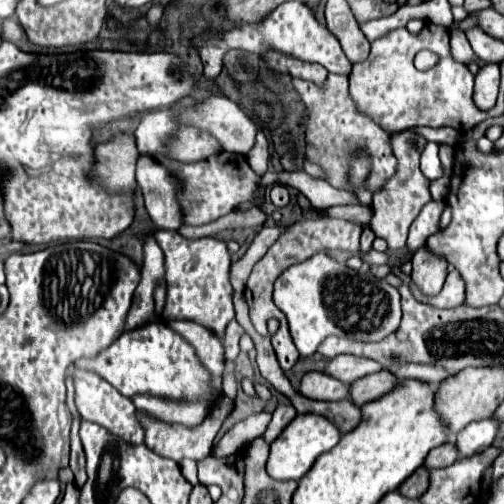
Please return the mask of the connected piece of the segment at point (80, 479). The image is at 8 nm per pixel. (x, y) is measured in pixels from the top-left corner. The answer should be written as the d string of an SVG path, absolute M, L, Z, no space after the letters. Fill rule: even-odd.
M73 416L73 426L71 426L71 470L75 474L75 486L81 488L87 480L87 472L85 472L85 454L81 448L81 440L79 440L79 416Z

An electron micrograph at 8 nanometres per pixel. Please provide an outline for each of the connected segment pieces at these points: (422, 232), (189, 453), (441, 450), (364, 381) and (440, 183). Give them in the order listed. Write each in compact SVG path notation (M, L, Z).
M427 202L427 206L423 206L423 210L409 228L409 240L403 258L409 258L419 246L423 246L423 240L427 240L431 234L439 230L441 212L443 212L443 202Z
M227 396L219 398L219 406L215 406L215 410L211 410L207 414L207 418L199 424L199 426L175 426L175 424L167 424L167 422L159 422L157 418L147 418L147 414L143 414L141 410L137 410L139 414L139 424L145 430L145 444L151 446L153 452L157 452L159 456L167 456L175 462L181 462L183 458L191 458L191 460L203 460L213 452L213 438L217 436L223 420L227 418L227 414L231 412L231 400Z
M447 442L447 444L443 444L443 446L433 448L433 450L427 454L423 466L431 468L431 470L433 470L433 468L445 468L445 466L451 466L455 460L457 460L457 448L455 448L453 442Z
M381 370L379 374L369 374L367 378L359 378L359 382L351 384L351 400L357 406L363 406L363 404L387 394L397 384L399 384L399 380L393 374L389 374L387 370Z
M443 176L443 178L439 178L439 180L433 180L433 182L431 182L431 188L429 188L431 198L433 198L433 200L445 200L447 188L449 188L449 178L447 178L447 176Z

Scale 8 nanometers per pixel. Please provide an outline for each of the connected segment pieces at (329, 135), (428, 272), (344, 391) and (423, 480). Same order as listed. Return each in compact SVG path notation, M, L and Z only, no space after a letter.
M329 74L325 84L313 84L307 80L293 80L295 90L301 94L303 102L307 104L309 116L307 116L307 160L315 162L317 166L323 168L323 172L327 174L327 182L335 188L343 188L347 186L347 156L355 146L365 146L373 158L373 170L369 174L367 186L371 192L379 190L383 186L383 182L387 178L391 178L395 174L397 168L397 160L391 152L391 144L389 144L389 134L379 128L369 116L361 114L347 90L347 76L339 76L339 74Z
M423 246L415 252L415 256L411 258L411 264L413 264L411 278L425 294L433 296L443 288L443 282L447 276L447 260L443 256Z
M307 372L301 380L299 392L311 400L345 400L349 398L349 386L323 372Z
M421 466L399 486L399 492L407 498L419 498L427 490L427 486L429 486L429 472L427 468Z

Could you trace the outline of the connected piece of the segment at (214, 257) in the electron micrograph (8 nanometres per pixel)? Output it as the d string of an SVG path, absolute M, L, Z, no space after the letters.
M158 230L154 237L165 254L167 302L163 308L163 318L197 322L221 338L227 324L235 318L231 302L233 288L229 282L231 258L225 242L219 238L189 240L171 230Z

